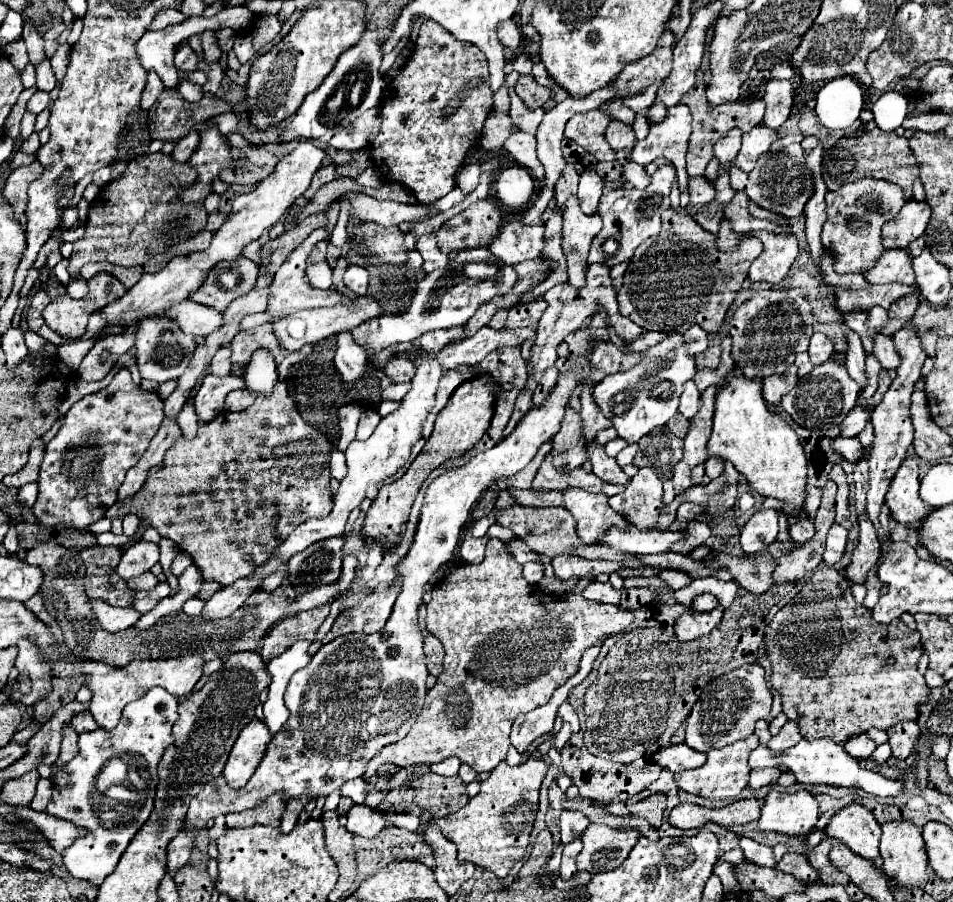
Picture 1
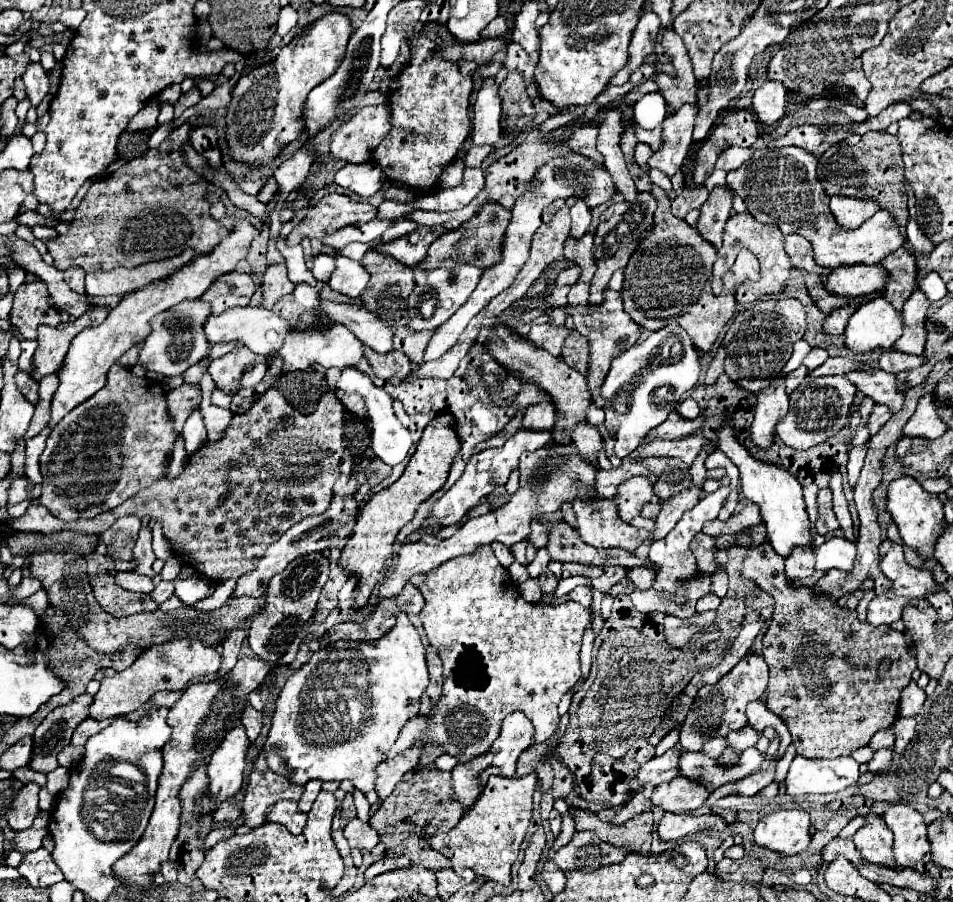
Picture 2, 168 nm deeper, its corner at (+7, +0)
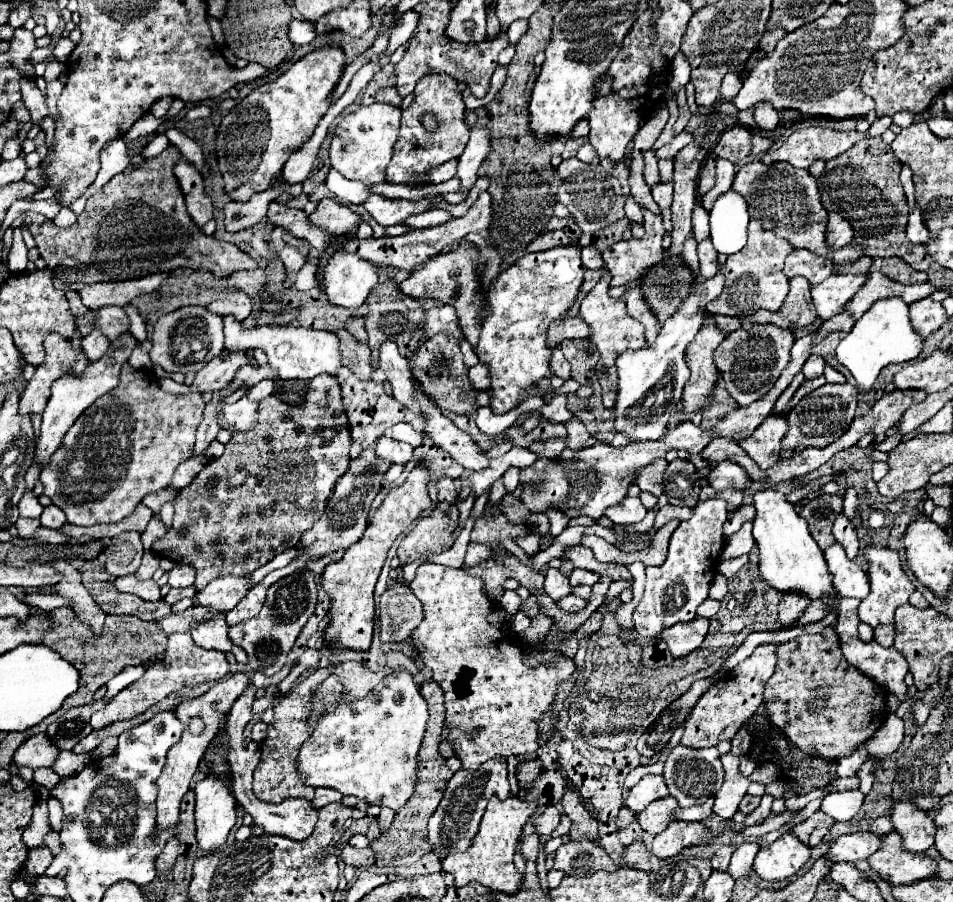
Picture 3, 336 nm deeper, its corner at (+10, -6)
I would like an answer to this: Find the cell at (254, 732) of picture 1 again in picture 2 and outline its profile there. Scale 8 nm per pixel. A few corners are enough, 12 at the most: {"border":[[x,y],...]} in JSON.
{"border":[[243,726],[227,734],[205,772],[211,812],[243,784],[249,738]]}

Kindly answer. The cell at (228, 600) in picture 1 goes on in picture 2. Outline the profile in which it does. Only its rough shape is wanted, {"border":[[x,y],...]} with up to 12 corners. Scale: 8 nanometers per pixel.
{"border":[[355,474],[323,514],[289,528],[231,598],[259,598],[295,558],[349,538],[357,520]]}

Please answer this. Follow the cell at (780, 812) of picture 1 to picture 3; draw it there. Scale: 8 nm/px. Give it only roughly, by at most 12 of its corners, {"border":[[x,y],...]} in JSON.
{"border":[[792,832],[762,846],[754,872],[784,880],[810,860],[810,848]]}

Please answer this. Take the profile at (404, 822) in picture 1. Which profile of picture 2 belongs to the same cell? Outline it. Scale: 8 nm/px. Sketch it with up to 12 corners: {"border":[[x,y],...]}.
{"border":[[489,776],[433,850],[509,884],[537,776]]}

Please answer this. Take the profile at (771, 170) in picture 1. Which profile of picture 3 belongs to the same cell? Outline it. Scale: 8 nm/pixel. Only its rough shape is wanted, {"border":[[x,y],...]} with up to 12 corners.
{"border":[[750,160],[734,176],[764,230],[834,266],[864,246],[832,248],[816,178]]}

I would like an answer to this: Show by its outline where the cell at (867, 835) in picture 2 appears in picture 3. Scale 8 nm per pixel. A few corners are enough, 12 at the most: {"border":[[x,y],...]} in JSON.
{"border":[[900,834],[880,836],[868,862],[882,880],[930,878],[936,862],[900,848]]}

